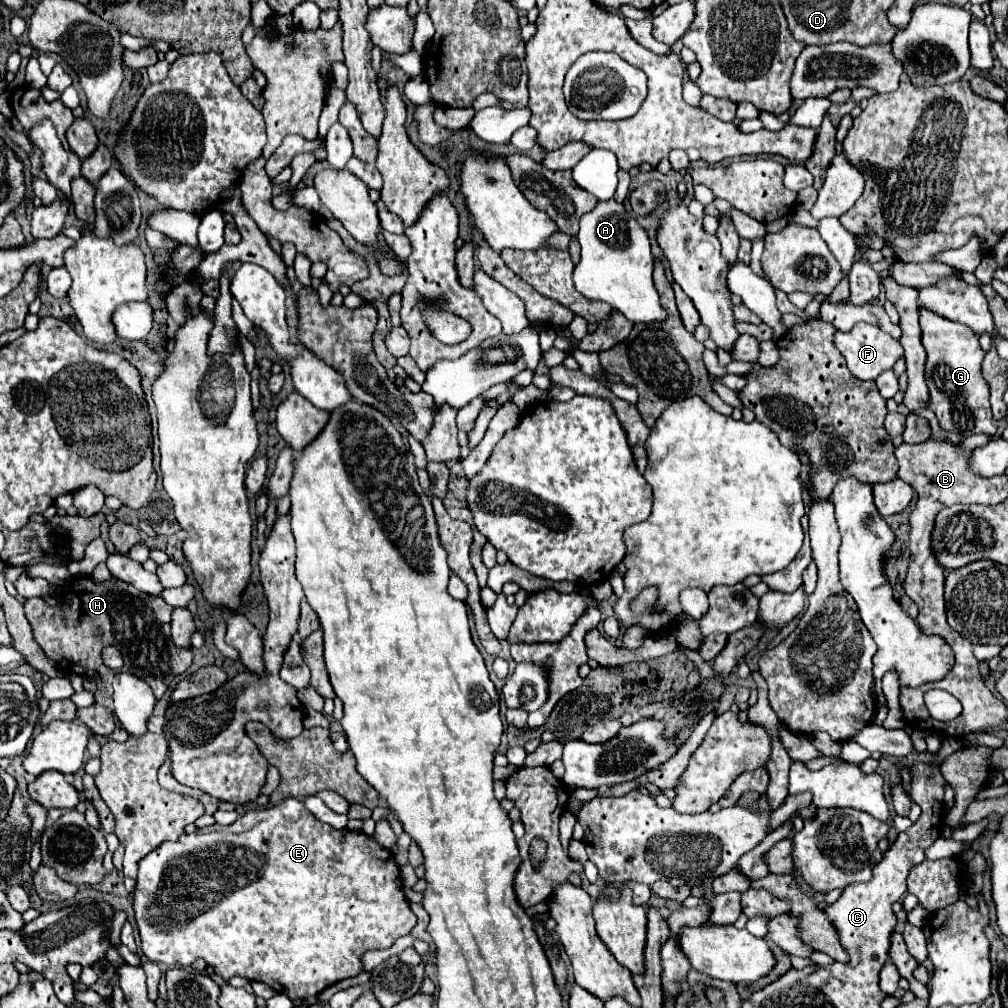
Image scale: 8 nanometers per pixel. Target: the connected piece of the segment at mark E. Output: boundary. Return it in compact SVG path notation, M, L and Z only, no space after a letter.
M285 799L283 803L273 805L269 809L261 809L261 811L247 811L229 827L213 825L213 827L197 829L195 833L189 833L175 843L165 843L161 845L161 849L155 849L153 853L149 853L149 857L141 859L141 865L139 865L133 909L135 909L137 925L139 925L139 935L143 939L141 949L149 961L161 961L167 967L173 967L173 965L187 967L197 957L203 957L209 965L213 965L215 973L223 977L225 981L229 981L233 975L245 977L249 981L261 981L273 987L277 993L287 995L289 999L307 999L311 995L325 991L329 985L337 981L359 975L363 971L361 955L365 951L389 949L395 943L395 939L409 935L417 923L417 917L405 899L399 865L395 863L393 853L381 847L373 837L365 833L357 833L349 829L337 831L331 825L321 823L303 805L303 801L297 801L297 799Z

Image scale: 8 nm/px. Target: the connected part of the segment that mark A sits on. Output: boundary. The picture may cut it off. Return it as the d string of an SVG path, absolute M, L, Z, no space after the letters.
M615 199L599 203L593 211L579 219L577 237L581 243L581 257L573 269L573 285L581 295L611 305L631 323L653 323L667 319L651 277L655 261L651 255L649 237L635 217L629 215L625 205Z

